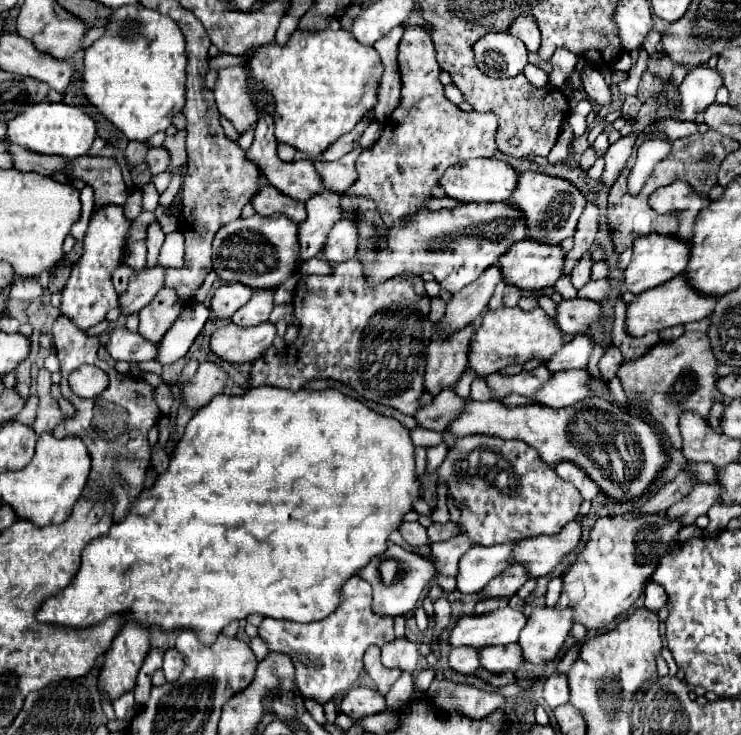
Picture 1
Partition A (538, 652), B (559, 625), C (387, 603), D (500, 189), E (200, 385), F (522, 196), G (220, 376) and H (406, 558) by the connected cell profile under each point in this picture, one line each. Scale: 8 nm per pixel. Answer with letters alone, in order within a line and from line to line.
A B
C H
D
E G
F

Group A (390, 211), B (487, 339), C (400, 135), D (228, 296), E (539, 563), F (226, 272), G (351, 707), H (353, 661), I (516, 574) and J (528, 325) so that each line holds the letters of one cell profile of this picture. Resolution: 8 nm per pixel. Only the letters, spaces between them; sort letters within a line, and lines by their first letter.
A C
B J
D
E
F
G
H
I

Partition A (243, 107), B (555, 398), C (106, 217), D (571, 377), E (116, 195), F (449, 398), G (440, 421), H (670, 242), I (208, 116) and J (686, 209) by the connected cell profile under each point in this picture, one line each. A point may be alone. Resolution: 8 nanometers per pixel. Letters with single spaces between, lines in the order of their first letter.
A
B D
C
E
F G
H
I
J

